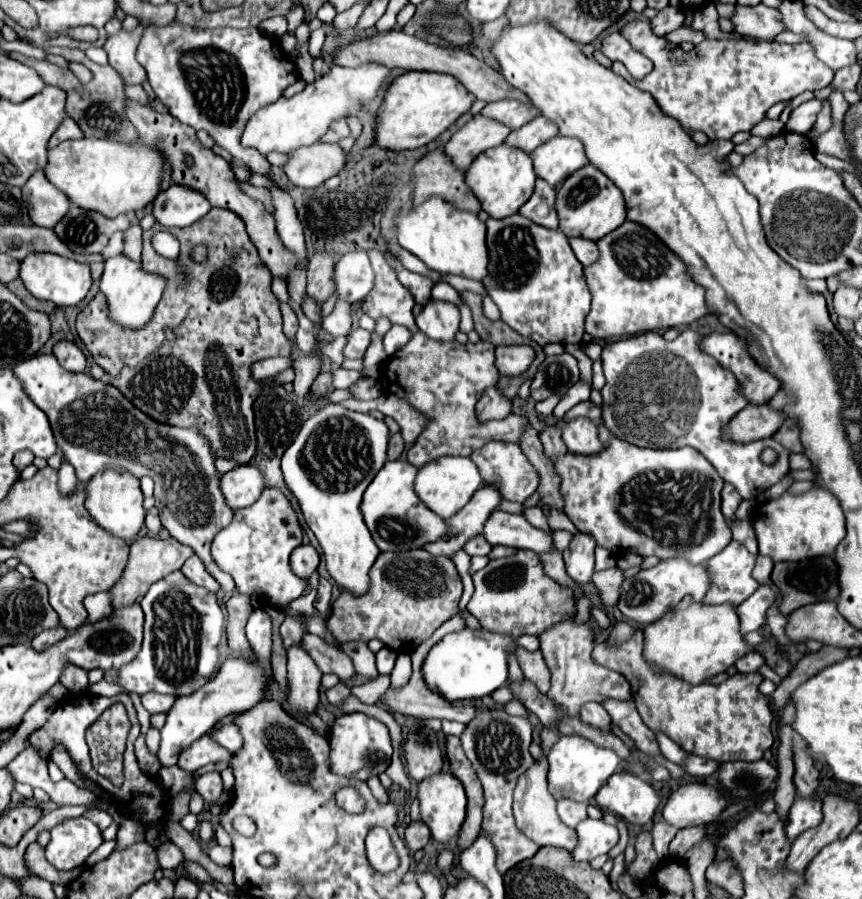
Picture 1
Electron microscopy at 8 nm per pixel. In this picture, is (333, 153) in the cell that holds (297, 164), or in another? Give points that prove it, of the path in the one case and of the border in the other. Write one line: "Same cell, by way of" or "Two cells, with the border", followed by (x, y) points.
Same cell, by way of (315, 157)

